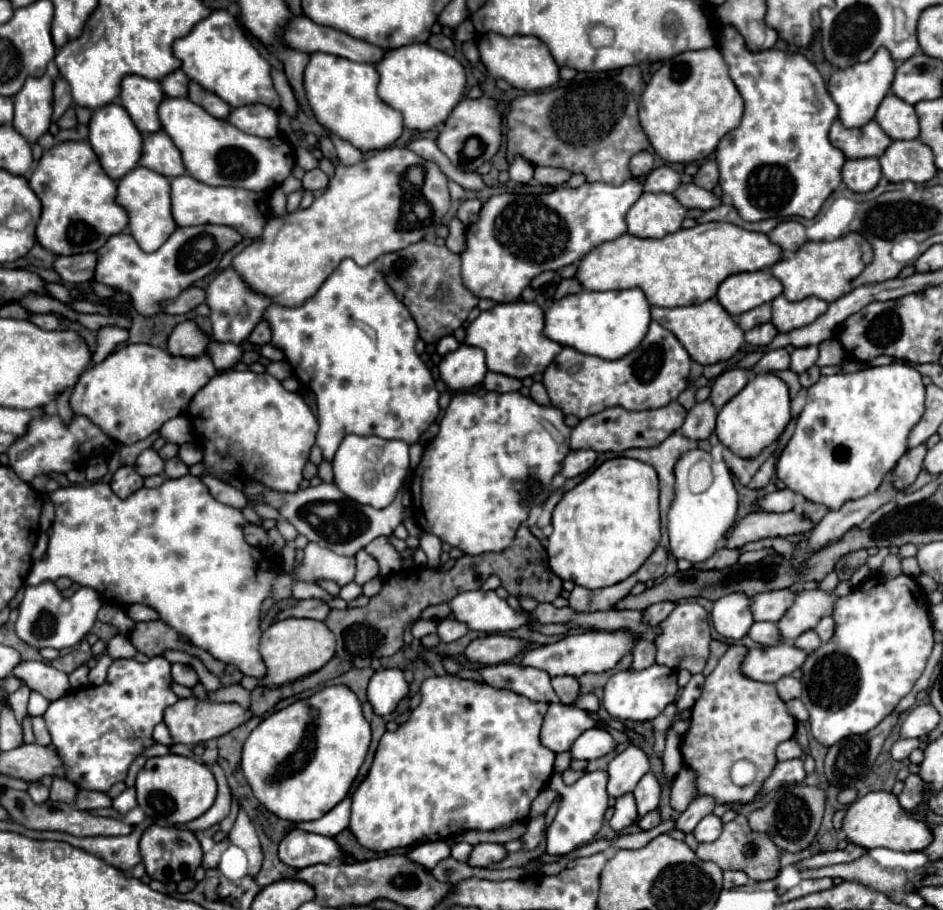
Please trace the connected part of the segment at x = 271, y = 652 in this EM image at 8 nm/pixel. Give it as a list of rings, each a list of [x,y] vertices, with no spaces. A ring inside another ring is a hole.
[[[284,619],[278,623],[272,623],[264,633],[260,641],[260,655],[268,667],[266,677],[252,679],[242,677],[240,685],[248,691],[252,691],[258,685],[264,687],[278,687],[284,683],[292,683],[300,677],[306,677],[318,669],[322,669],[332,657],[334,657],[334,635],[328,631],[328,627],[322,621],[314,619]]]

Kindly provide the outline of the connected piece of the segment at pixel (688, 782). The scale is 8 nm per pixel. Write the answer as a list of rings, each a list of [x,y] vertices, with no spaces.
[[[682,767],[682,771],[676,775],[674,785],[672,785],[670,807],[674,811],[682,813],[686,810],[695,795],[696,784],[694,783],[694,775],[692,775],[692,771],[688,771],[688,767]]]

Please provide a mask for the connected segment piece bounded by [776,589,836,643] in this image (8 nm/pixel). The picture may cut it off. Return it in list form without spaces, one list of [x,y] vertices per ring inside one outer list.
[[[812,589],[796,593],[792,607],[784,613],[784,617],[776,623],[780,637],[784,643],[792,643],[804,631],[810,631],[820,621],[820,615],[830,615],[836,597],[832,593]]]

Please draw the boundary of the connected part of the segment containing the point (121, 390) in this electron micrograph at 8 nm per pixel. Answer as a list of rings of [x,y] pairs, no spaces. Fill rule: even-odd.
[[[128,345],[120,351],[114,351],[102,363],[92,365],[80,375],[78,383],[74,385],[70,405],[76,415],[86,415],[92,423],[96,423],[108,437],[114,437],[120,445],[132,445],[140,439],[146,439],[150,433],[158,431],[168,419],[182,415],[194,393],[202,389],[208,383],[208,379],[212,379],[212,375],[216,375],[216,369],[208,353],[200,357],[174,357],[160,347]]]

